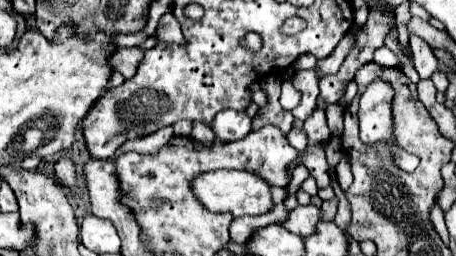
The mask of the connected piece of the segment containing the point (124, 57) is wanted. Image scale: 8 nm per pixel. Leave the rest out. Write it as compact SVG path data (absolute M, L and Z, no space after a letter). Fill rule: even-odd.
M121 48L109 58L109 66L121 72L125 78L131 78L135 74L135 66L139 64L141 56L143 56L143 50L139 48Z

